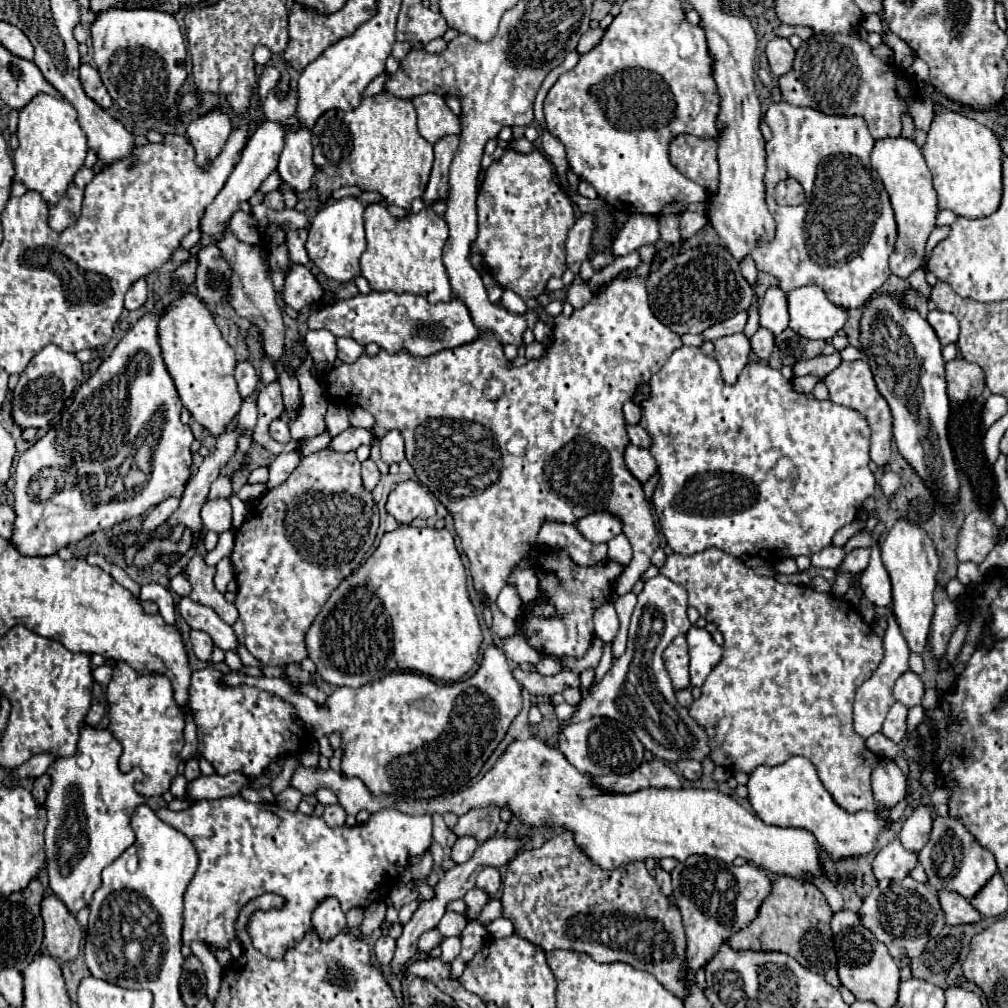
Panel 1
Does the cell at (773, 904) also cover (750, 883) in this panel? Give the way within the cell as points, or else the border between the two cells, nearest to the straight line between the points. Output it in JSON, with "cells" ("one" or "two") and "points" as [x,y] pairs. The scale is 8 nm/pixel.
{"cells":"two","points":[[728,942],[728,939],[737,933],[737,930],[744,929],[746,925],[749,925],[756,918],[762,901],[769,895],[772,877]]}

